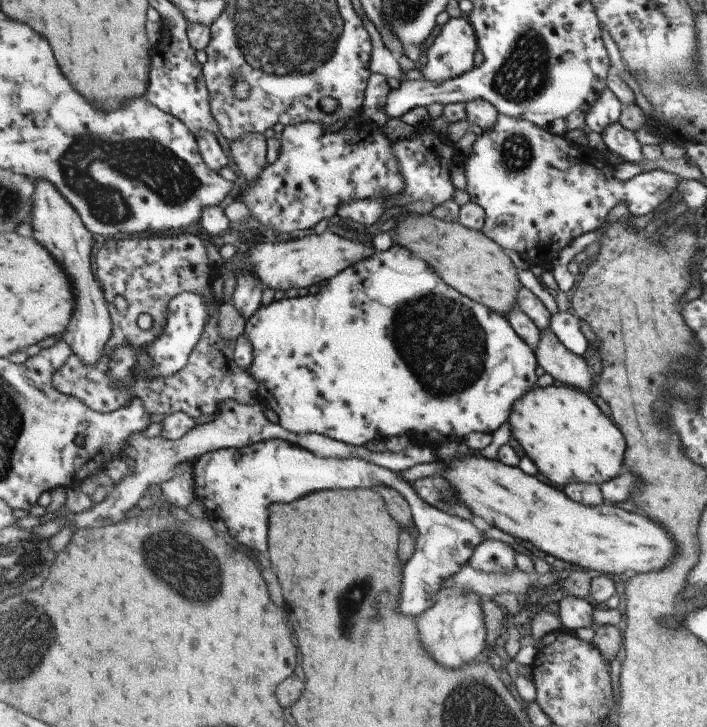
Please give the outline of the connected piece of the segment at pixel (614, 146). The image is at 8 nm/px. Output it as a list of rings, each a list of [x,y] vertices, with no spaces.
[[[619,122],[604,128],[602,140],[609,151],[624,158],[626,162],[639,162],[644,159],[643,146],[634,132],[621,126]]]

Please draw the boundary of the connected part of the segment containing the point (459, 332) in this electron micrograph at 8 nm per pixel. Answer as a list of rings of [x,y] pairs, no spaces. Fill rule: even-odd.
[[[397,242],[385,252],[376,249],[372,258],[340,272],[340,275],[334,276],[331,280],[326,280],[317,294],[309,295],[302,292],[294,299],[285,297],[270,304],[263,304],[250,318],[244,334],[244,337],[246,336],[254,349],[254,361],[249,371],[260,382],[258,402],[275,411],[280,424],[288,431],[326,434],[330,438],[353,446],[364,447],[372,440],[387,441],[394,436],[405,434],[418,446],[434,448],[432,442],[442,438],[466,439],[467,436],[472,438],[472,434],[476,432],[493,434],[506,422],[511,421],[518,400],[522,400],[524,396],[528,396],[528,392],[534,390],[539,378],[536,372],[539,365],[537,350],[519,336],[507,316],[494,312],[486,304],[476,302],[456,290],[447,281],[444,282],[444,278],[434,270],[434,266],[410,248]]]

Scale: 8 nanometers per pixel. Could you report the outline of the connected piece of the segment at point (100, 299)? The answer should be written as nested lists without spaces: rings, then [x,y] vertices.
[[[34,178],[34,182],[38,188],[34,194],[34,216],[30,222],[33,226],[33,237],[40,240],[40,244],[44,244],[56,256],[56,260],[60,260],[60,264],[64,264],[64,270],[68,272],[68,276],[76,286],[74,288],[78,298],[76,312],[70,320],[68,331],[64,332],[61,338],[72,346],[74,354],[82,358],[86,364],[98,364],[106,354],[114,329],[106,292],[101,282],[98,282],[98,278],[93,276],[92,254],[96,248],[96,240],[94,240],[96,236],[84,223],[75,205],[64,196],[64,192],[60,192],[56,184],[52,184],[52,180]]]

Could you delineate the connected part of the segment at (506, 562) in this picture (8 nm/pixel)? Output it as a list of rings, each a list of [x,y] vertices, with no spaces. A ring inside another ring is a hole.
[[[484,540],[476,548],[470,562],[476,570],[483,572],[512,572],[518,568],[516,556],[518,556],[518,552],[514,546],[502,541]]]

